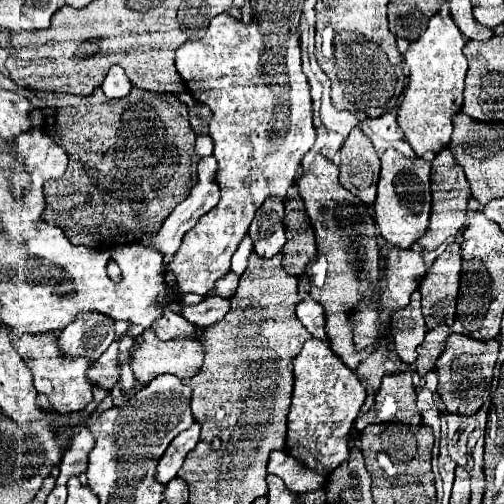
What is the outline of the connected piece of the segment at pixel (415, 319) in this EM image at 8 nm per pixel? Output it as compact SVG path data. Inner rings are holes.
M414 291L410 305L398 311L390 323L390 335L394 339L396 353L404 363L412 365L416 361L416 349L424 341L426 331L428 329L420 311L420 291Z

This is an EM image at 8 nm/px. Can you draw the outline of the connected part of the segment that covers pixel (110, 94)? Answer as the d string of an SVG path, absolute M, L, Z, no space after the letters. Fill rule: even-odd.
M114 65L108 71L108 75L106 75L104 83L102 83L102 91L104 91L104 95L108 99L122 99L122 97L126 97L132 91L132 83L126 77L126 73L124 73L122 67Z

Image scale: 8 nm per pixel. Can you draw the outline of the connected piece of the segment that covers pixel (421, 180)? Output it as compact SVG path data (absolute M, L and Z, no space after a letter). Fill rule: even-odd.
M388 149L382 155L382 173L378 181L378 197L374 203L376 223L380 235L390 243L402 249L410 249L428 229L432 207L430 191L430 163L424 159L408 159L396 149Z

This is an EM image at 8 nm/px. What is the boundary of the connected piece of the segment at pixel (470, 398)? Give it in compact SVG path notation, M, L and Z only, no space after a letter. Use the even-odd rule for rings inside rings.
M450 335L446 339L446 349L438 357L436 373L438 373L438 395L446 405L448 413L458 415L474 415L486 397L490 395L490 383L492 383L492 369L498 359L500 343L496 339L492 341L476 341L468 339L466 335Z

